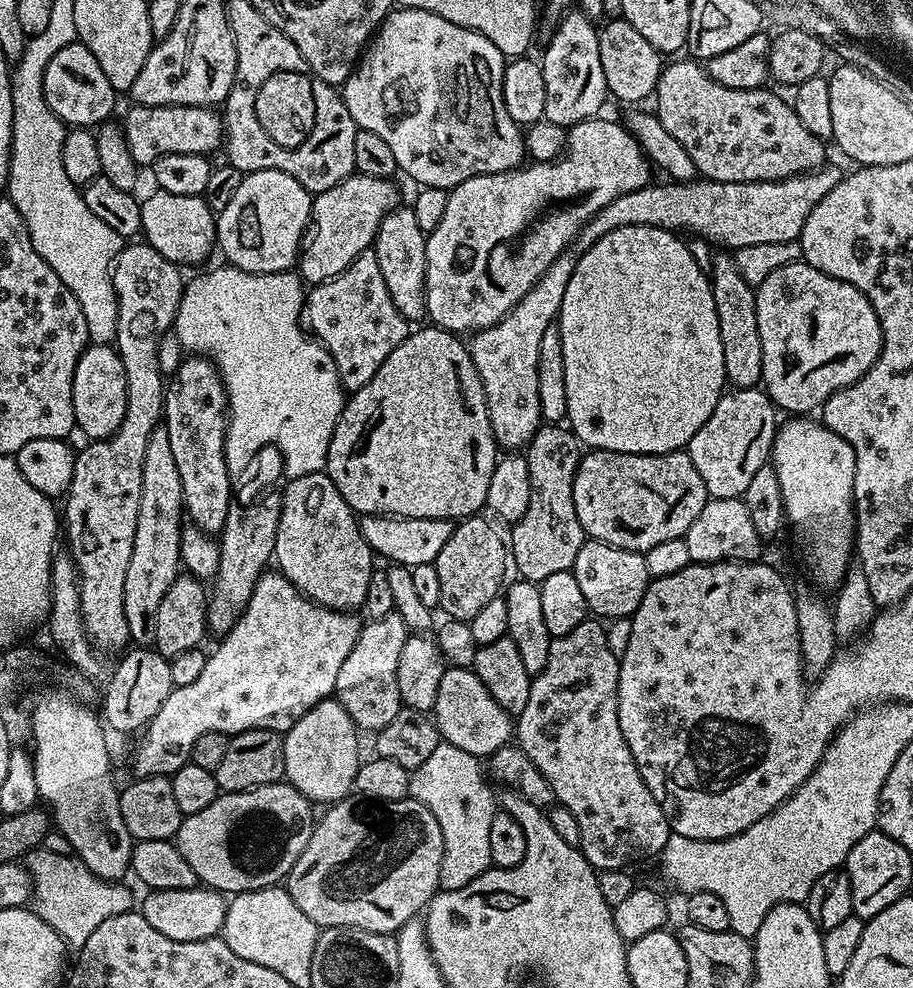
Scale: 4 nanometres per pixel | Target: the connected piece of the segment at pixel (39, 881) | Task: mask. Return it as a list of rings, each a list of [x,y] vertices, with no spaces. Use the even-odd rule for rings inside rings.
[[[39,847],[26,857],[28,876],[32,880],[30,908],[46,922],[72,950],[78,950],[114,914],[133,911],[132,892],[124,882],[109,882],[96,876],[75,855],[51,853]]]

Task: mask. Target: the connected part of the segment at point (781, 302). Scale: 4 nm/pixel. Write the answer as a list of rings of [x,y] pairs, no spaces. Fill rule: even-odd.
[[[803,262],[778,266],[756,287],[758,338],[762,338],[762,387],[784,414],[812,414],[823,409],[826,398],[858,382],[874,366],[882,350],[882,326],[874,306],[850,282],[830,278]]]

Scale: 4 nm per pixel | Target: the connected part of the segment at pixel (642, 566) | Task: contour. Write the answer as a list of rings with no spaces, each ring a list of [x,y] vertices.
[[[591,538],[585,539],[584,545],[578,550],[578,558],[574,558],[570,571],[574,578],[578,578],[578,586],[586,598],[589,613],[600,618],[632,617],[650,583],[643,552],[622,550],[618,546],[610,546]]]

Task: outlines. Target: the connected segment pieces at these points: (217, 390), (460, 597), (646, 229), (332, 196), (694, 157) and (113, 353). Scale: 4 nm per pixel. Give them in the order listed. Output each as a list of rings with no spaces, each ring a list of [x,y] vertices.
[[[189,355],[167,381],[162,427],[168,432],[174,463],[178,466],[178,475],[182,477],[182,498],[187,519],[209,534],[219,534],[224,529],[226,514],[234,506],[234,476],[226,466],[224,449],[229,419],[228,393],[220,380],[220,371],[207,356]]]
[[[477,514],[459,521],[454,534],[450,534],[450,542],[442,546],[442,554],[438,554],[435,562],[442,589],[439,611],[454,620],[472,620],[490,598],[501,595],[506,584],[504,571],[510,568],[510,552],[505,537],[504,540],[500,537],[491,519],[483,520],[482,517]]]
[[[622,226],[598,238],[590,250],[577,255],[574,274],[570,274],[566,294],[562,297],[558,323],[562,334],[562,359],[566,361],[566,420],[575,432],[576,439],[589,449],[601,448],[626,454],[666,454],[687,449],[690,438],[702,430],[702,422],[714,414],[714,406],[718,406],[726,391],[722,334],[718,334],[718,314],[714,306],[712,281],[698,268],[687,243],[675,231],[654,226]]]
[[[353,174],[338,182],[338,186],[330,186],[330,190],[315,193],[310,235],[298,257],[298,275],[301,280],[319,282],[334,278],[342,274],[342,270],[346,270],[346,266],[350,266],[358,254],[369,251],[375,245],[382,218],[386,218],[386,214],[401,203],[396,193],[396,182],[392,178]]]
[[[687,58],[688,60],[676,60],[673,64],[665,63],[660,69],[660,77],[656,83],[656,91],[654,93],[654,113],[661,120],[663,126],[666,126],[666,131],[679,141],[679,145],[690,154],[690,159],[694,162],[697,173],[703,179],[717,180],[718,182],[742,182],[743,180],[785,180],[791,176],[803,176],[806,172],[811,172],[823,165],[825,141],[819,140],[814,134],[810,134],[810,130],[806,130],[806,126],[802,126],[802,121],[798,118],[798,114],[792,108],[791,103],[787,99],[784,100],[780,96],[775,96],[774,93],[768,92],[767,87],[751,88],[750,90],[734,90],[730,86],[722,86],[718,82],[714,82],[710,78],[707,67],[703,63],[697,62],[695,59]]]
[[[95,344],[84,349],[78,358],[78,366],[74,366],[74,418],[76,428],[88,435],[89,441],[110,438],[122,426],[122,417],[126,414],[126,370],[122,366],[122,358],[115,347],[107,344]]]

